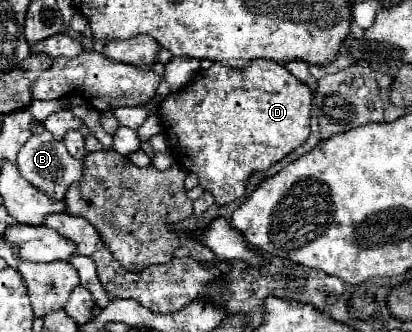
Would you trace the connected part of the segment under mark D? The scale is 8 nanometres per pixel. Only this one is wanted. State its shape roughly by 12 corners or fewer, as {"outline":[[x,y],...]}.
{"outline":[[214,62],[158,116],[216,204],[308,138],[278,62]]}

